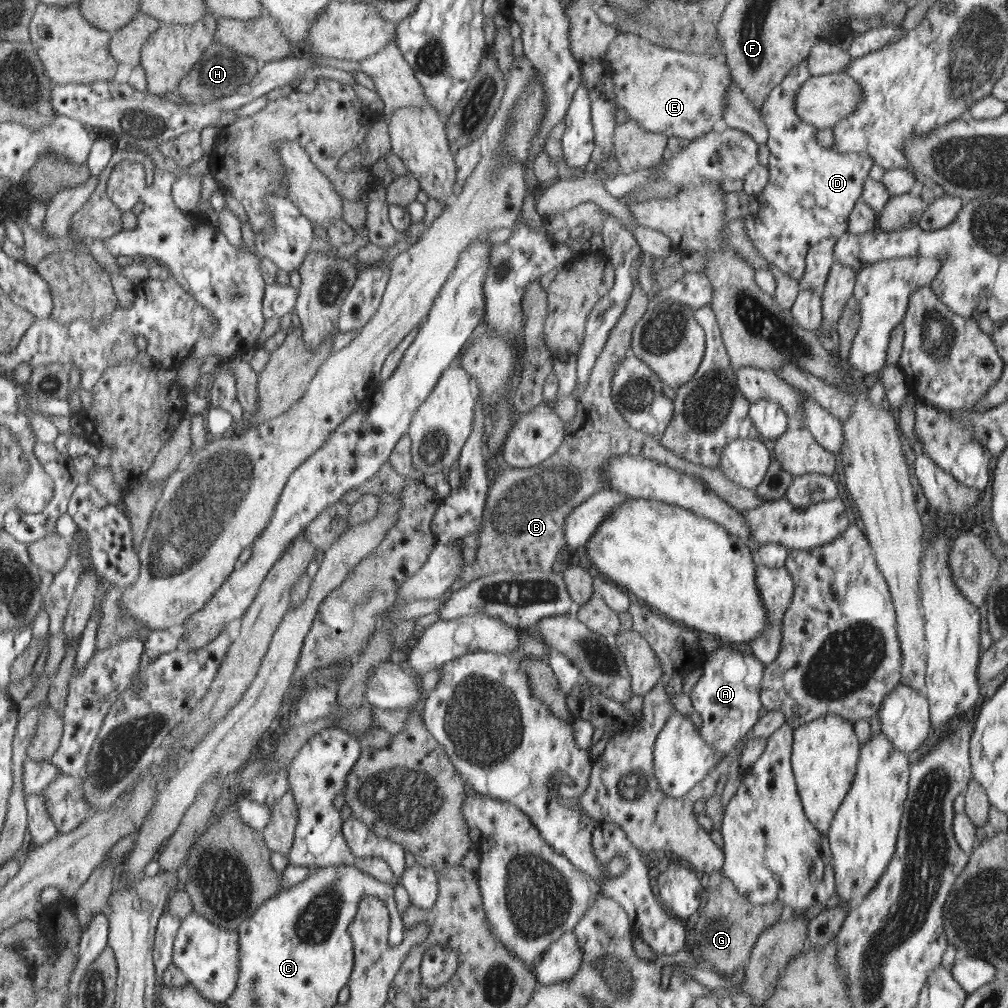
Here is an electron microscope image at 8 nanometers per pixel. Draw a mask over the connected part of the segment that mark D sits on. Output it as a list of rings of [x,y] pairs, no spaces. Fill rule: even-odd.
[[[806,59],[794,68],[788,70],[787,77],[774,87],[765,104],[760,108],[761,117],[768,127],[769,146],[769,179],[767,185],[758,194],[752,194],[749,213],[742,214],[745,222],[746,234],[755,250],[760,252],[770,265],[776,266],[787,276],[799,281],[806,270],[806,256],[812,246],[828,238],[839,239],[846,234],[849,216],[854,205],[861,199],[864,192],[863,184],[869,176],[873,162],[864,153],[847,152],[843,154],[833,149],[821,147],[816,142],[817,128],[804,122],[794,112],[793,93],[796,86],[804,84],[810,77]]]

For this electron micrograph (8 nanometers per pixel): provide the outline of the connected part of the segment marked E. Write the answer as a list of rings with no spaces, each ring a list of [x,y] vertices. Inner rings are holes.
[[[636,32],[619,33],[607,48],[604,65],[606,75],[612,80],[615,89],[616,102],[627,112],[631,121],[636,121],[653,133],[663,133],[671,140],[676,137],[683,140],[694,139],[712,131],[714,123],[723,118],[723,108],[733,81],[727,63],[720,65],[716,63],[715,58],[716,54],[695,54],[669,46],[656,46],[641,38]]]

